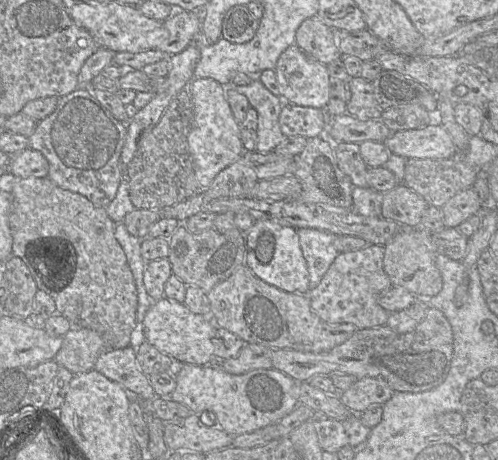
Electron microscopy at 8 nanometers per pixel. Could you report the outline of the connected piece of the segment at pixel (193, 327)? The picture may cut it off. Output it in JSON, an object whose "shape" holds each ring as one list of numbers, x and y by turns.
{"shape":[[165,296,153,301,142,323,143,337,148,343,173,359,194,365,208,365,215,359,213,338,217,328,211,317,195,314,184,303]]}

